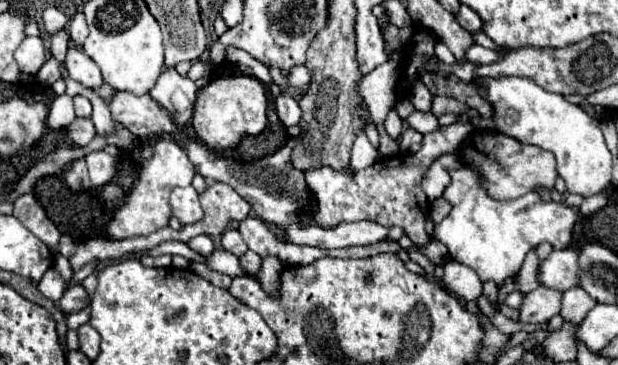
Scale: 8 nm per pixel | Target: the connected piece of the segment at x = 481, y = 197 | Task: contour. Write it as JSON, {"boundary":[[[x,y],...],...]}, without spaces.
{"boundary":[[[467,166],[449,170],[449,176],[451,184],[445,188],[443,198],[451,204],[451,212],[441,224],[435,224],[435,238],[449,248],[453,260],[475,270],[481,282],[495,280],[501,284],[507,276],[517,274],[527,252],[541,242],[549,242],[553,248],[569,244],[571,228],[577,220],[577,214],[569,206],[547,204],[537,194],[525,194],[509,202],[493,200],[477,182],[477,174]]]}

